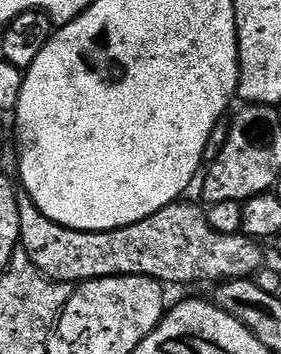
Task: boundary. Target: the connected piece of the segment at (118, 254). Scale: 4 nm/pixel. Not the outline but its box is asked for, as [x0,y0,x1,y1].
[17,194,265,286]

